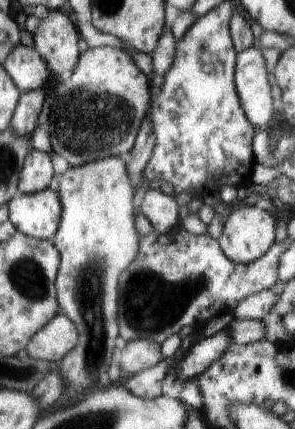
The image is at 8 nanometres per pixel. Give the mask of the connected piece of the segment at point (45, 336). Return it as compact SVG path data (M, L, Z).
M58 313L50 324L34 336L34 344L26 348L29 356L36 360L60 362L73 351L80 339L76 325L64 313Z

